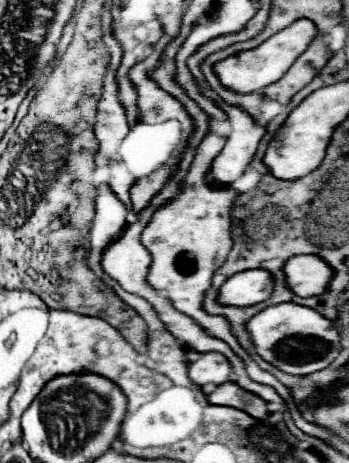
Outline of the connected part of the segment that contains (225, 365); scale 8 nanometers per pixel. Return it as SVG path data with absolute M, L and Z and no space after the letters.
M201 354L195 362L189 364L187 368L189 378L197 386L207 386L207 384L223 384L227 382L231 374L231 366L223 354Z

